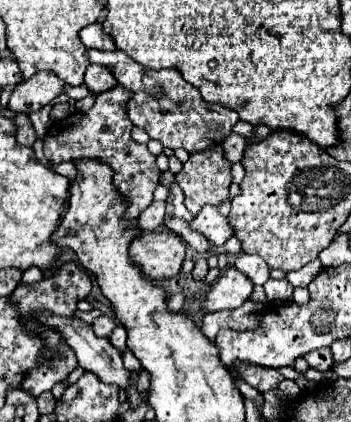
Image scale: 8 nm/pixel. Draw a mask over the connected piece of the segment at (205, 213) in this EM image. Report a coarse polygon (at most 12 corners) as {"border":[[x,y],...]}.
{"border":[[203,206],[189,222],[215,246],[233,236],[215,206]]}

